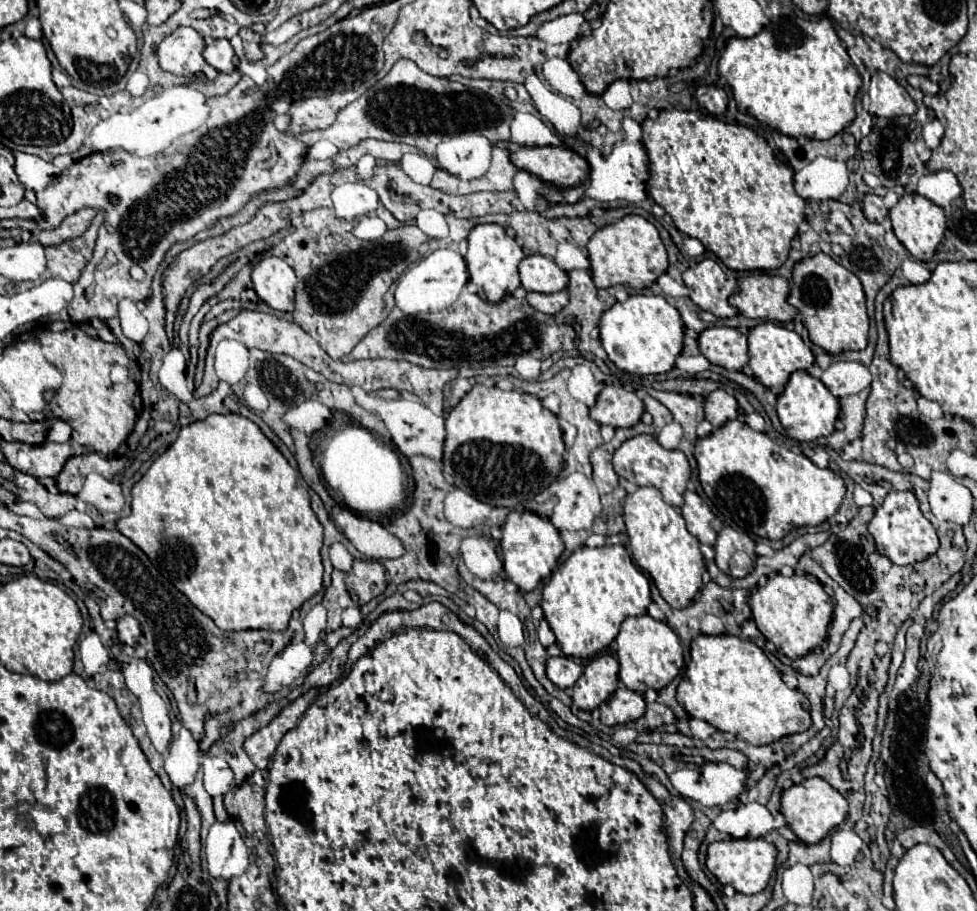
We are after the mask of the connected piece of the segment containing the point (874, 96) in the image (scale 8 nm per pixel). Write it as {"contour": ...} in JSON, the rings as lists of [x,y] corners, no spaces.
{"contour":[[[877,71],[871,77],[871,85],[867,91],[867,111],[877,117],[899,117],[899,115],[915,115],[917,105],[909,97],[909,93],[887,73]]]}

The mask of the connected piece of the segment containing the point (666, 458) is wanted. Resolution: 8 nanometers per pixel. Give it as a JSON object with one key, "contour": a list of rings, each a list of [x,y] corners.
{"contour":[[[637,435],[629,441],[625,441],[613,455],[613,467],[615,473],[619,477],[625,477],[627,481],[645,487],[657,487],[663,495],[663,501],[673,505],[673,507],[681,507],[683,505],[683,493],[687,487],[687,481],[691,479],[691,467],[687,457],[681,451],[667,451],[663,449],[655,437],[651,435]]]}

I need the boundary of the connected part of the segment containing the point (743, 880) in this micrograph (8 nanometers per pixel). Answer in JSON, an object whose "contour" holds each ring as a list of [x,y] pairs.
{"contour":[[[725,839],[709,845],[707,867],[723,885],[731,885],[739,893],[759,893],[767,887],[777,861],[777,849],[765,839]]]}

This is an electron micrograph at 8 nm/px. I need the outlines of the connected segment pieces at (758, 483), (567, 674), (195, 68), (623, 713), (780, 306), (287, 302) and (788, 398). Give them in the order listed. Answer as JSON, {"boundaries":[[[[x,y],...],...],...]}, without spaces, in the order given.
{"boundaries":[[[[729,421],[703,437],[695,445],[695,459],[699,465],[699,481],[703,491],[713,501],[725,525],[763,537],[771,541],[783,539],[791,527],[815,527],[827,521],[843,503],[845,481],[831,469],[819,469],[803,453],[795,453],[784,445],[776,443],[765,433],[753,431],[743,421]]],[[[551,657],[547,661],[547,677],[559,689],[571,689],[575,681],[581,677],[581,673],[583,673],[583,667],[569,657]]],[[[179,27],[157,47],[159,65],[177,77],[193,77],[207,65],[203,49],[205,41],[195,29]]],[[[619,687],[607,701],[601,703],[599,713],[601,713],[601,723],[611,727],[623,725],[643,717],[645,701],[643,701],[643,695],[639,695],[637,691]]],[[[752,273],[738,280],[738,290],[728,301],[749,319],[789,323],[797,309],[787,303],[789,283],[769,273]]],[[[265,257],[253,269],[253,289],[263,303],[273,311],[295,309],[295,283],[293,269],[279,257]]],[[[807,371],[791,373],[783,393],[777,397],[777,415],[791,439],[797,441],[815,441],[827,437],[835,431],[835,421],[839,417],[839,401],[825,389],[825,385],[811,377]]]]}

